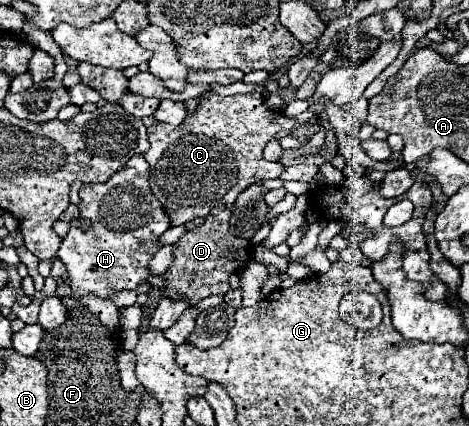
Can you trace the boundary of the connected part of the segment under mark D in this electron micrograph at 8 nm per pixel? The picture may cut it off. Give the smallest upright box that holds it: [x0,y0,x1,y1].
[164,209,250,305]

